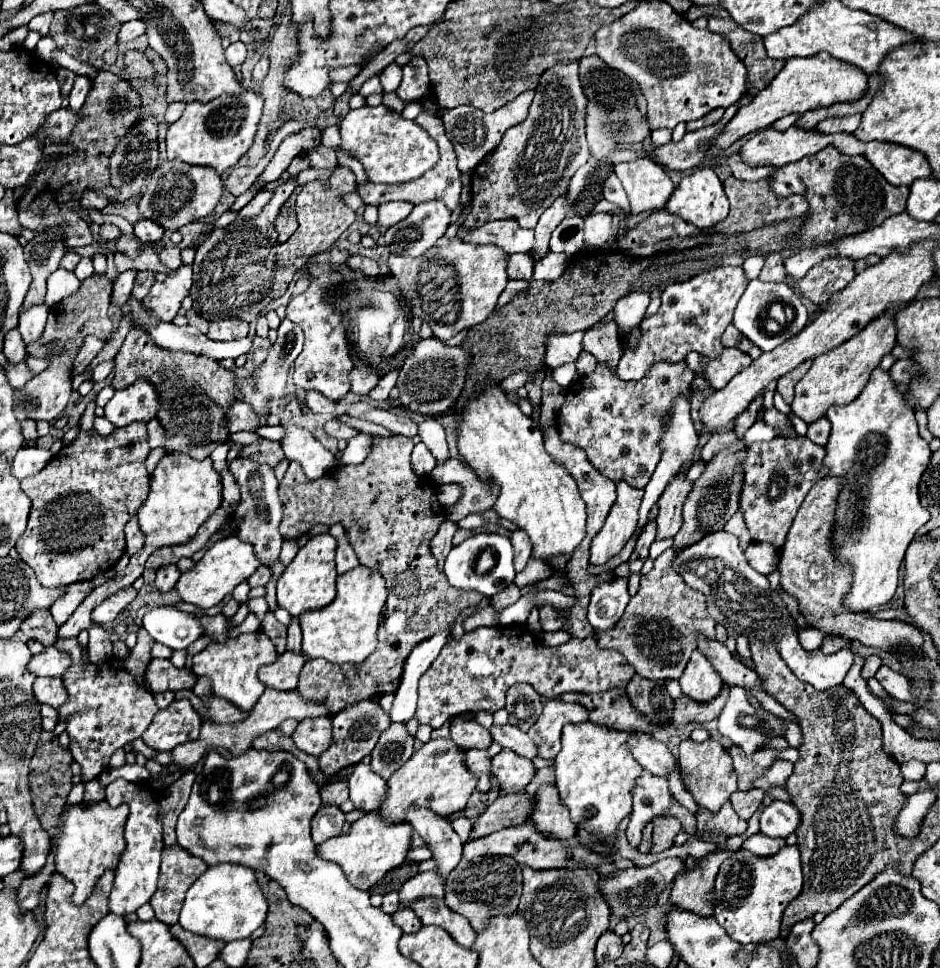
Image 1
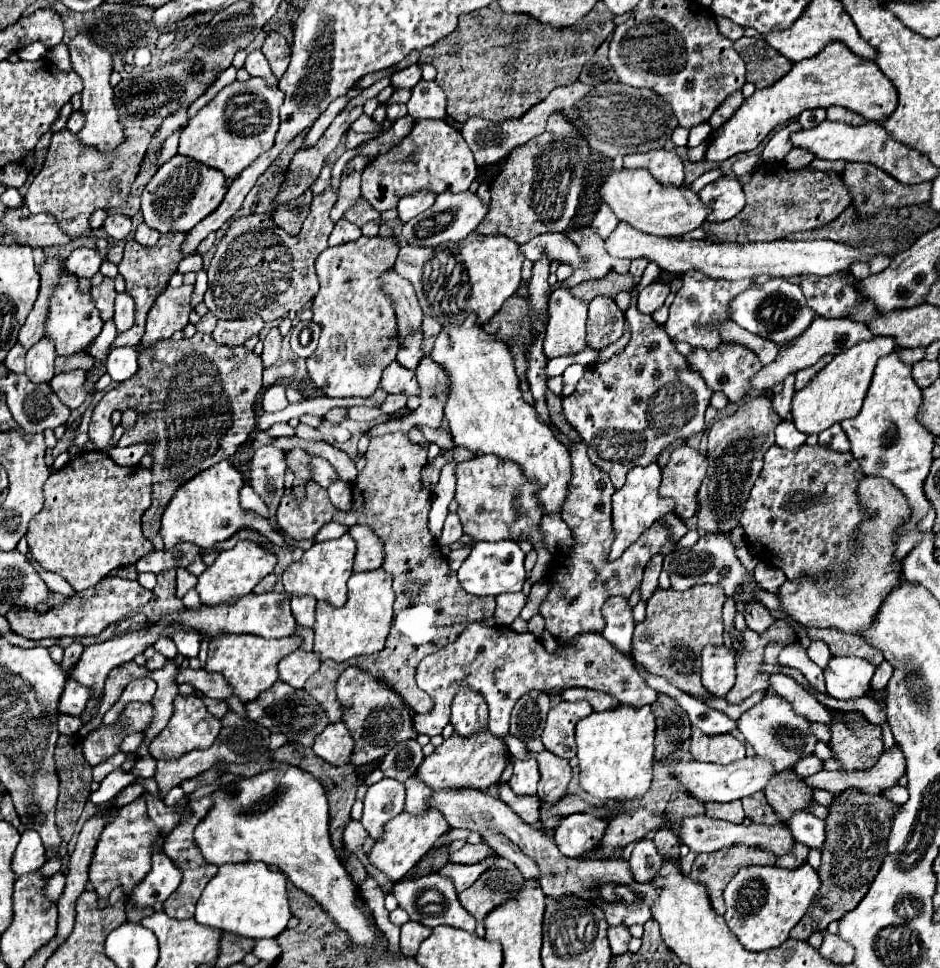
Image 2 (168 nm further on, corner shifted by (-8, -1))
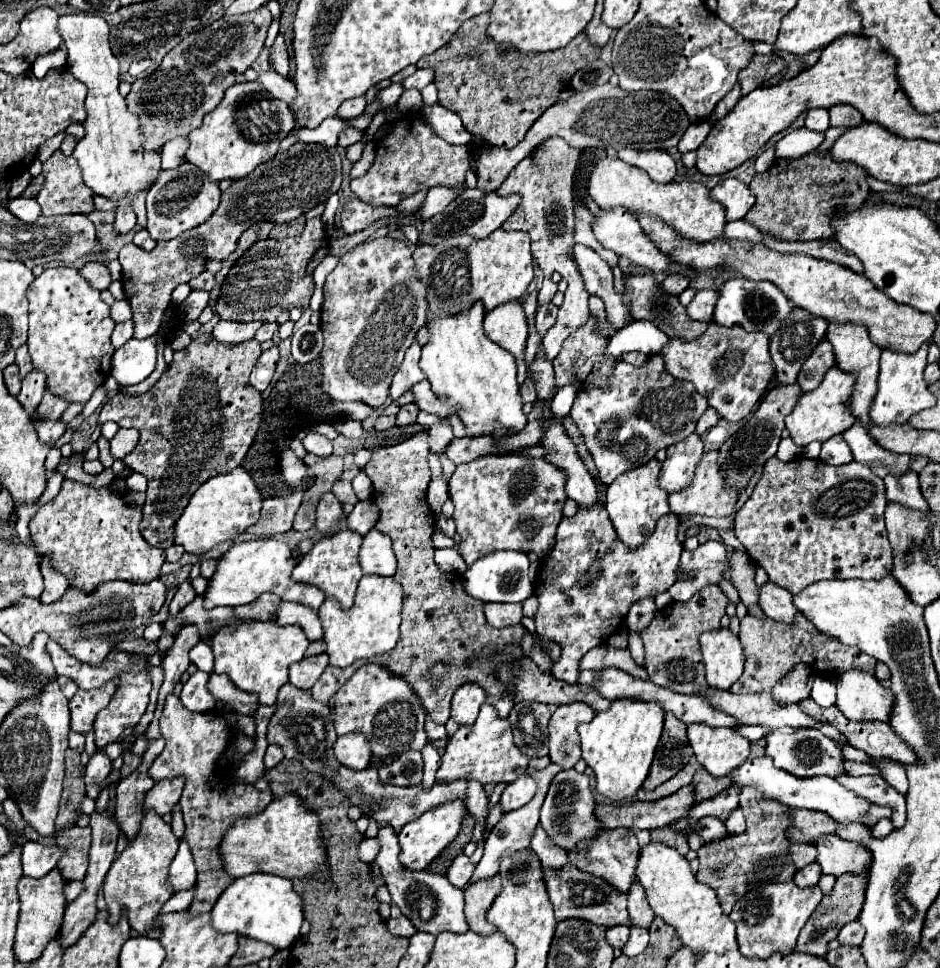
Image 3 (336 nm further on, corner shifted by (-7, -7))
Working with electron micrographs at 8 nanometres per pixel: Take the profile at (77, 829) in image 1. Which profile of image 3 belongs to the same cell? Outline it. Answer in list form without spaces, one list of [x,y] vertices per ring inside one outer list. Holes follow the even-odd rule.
[[[148,810],[140,822],[140,834],[134,840],[128,840],[128,846],[116,854],[106,878],[104,878],[104,898],[108,904],[108,922],[116,924],[122,910],[128,912],[130,926],[144,934],[148,928],[156,926],[154,918],[160,914],[162,904],[172,896],[172,890],[166,886],[168,864],[172,862],[180,840],[172,834],[170,824]]]

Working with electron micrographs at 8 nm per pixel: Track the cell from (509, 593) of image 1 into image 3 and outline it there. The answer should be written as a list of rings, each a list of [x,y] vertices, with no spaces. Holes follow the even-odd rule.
[[[486,604],[484,606],[486,612],[486,620],[490,626],[494,628],[506,628],[506,626],[514,626],[520,624],[522,620],[522,604]]]

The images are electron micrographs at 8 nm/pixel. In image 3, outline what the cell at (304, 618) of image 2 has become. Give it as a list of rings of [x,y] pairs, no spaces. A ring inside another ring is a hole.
[[[258,538],[258,540],[246,540],[238,542],[228,548],[228,552],[220,558],[218,568],[214,576],[208,580],[208,588],[204,594],[204,606],[216,608],[216,606],[242,606],[256,600],[260,592],[274,592],[282,600],[290,600],[296,604],[304,604],[312,610],[318,610],[318,606],[324,602],[322,590],[316,590],[314,586],[298,584],[290,580],[292,568],[296,566],[296,560],[292,558],[290,548],[286,542],[276,538]]]

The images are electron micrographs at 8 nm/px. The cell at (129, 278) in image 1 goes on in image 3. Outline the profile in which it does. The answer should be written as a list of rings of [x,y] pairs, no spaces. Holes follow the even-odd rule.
[[[126,320],[126,322],[116,324],[116,328],[112,332],[112,346],[114,348],[124,346],[132,338],[132,330],[134,330],[134,322],[132,320]]]

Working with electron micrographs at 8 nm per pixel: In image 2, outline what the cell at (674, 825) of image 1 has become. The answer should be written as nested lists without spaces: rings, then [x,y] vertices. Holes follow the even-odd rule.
[[[679,790],[671,796],[665,814],[669,816],[669,820],[673,822],[673,830],[677,830],[677,824],[683,822],[685,816],[699,816],[705,814],[705,802],[693,798],[689,792]]]

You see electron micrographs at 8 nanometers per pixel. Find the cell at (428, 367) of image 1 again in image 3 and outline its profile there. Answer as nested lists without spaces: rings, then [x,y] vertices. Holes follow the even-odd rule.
[[[442,418],[442,420],[438,420],[436,424],[428,426],[428,428],[426,428],[426,434],[428,434],[430,450],[432,450],[434,454],[438,454],[438,456],[444,452],[444,448],[446,448],[446,446],[450,444],[450,440],[454,438],[454,436],[452,436],[452,426],[450,426],[448,418]]]

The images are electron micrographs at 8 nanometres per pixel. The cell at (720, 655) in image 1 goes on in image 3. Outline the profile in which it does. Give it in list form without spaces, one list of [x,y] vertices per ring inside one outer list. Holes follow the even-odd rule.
[[[804,698],[798,702],[798,706],[812,718],[820,720],[820,722],[828,722],[832,724],[842,736],[846,736],[846,740],[850,742],[850,746],[858,748],[858,750],[864,750],[872,760],[878,760],[878,758],[892,758],[892,760],[898,760],[902,764],[912,764],[916,762],[916,756],[914,752],[892,732],[890,724],[886,722],[852,722],[848,718],[844,718],[844,714],[840,714],[840,710],[836,706],[828,706],[828,708],[822,708],[822,706],[816,706],[816,702],[812,702],[810,698]]]

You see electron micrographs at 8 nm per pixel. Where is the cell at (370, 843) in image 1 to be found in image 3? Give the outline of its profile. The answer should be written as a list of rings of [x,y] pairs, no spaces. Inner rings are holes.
[[[456,800],[450,804],[436,806],[434,810],[428,810],[424,816],[420,816],[414,822],[408,822],[400,832],[398,832],[398,842],[400,842],[400,862],[406,870],[418,872],[424,870],[458,834],[462,818],[464,818],[464,806]]]

